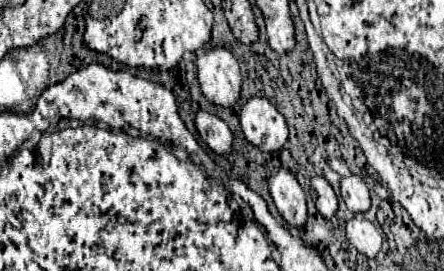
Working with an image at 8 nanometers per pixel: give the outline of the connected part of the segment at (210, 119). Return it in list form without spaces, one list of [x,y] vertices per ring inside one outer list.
[[[199,110],[195,116],[195,126],[199,130],[199,136],[203,142],[217,154],[227,154],[231,150],[233,134],[229,126],[215,114],[209,114],[205,110]]]

